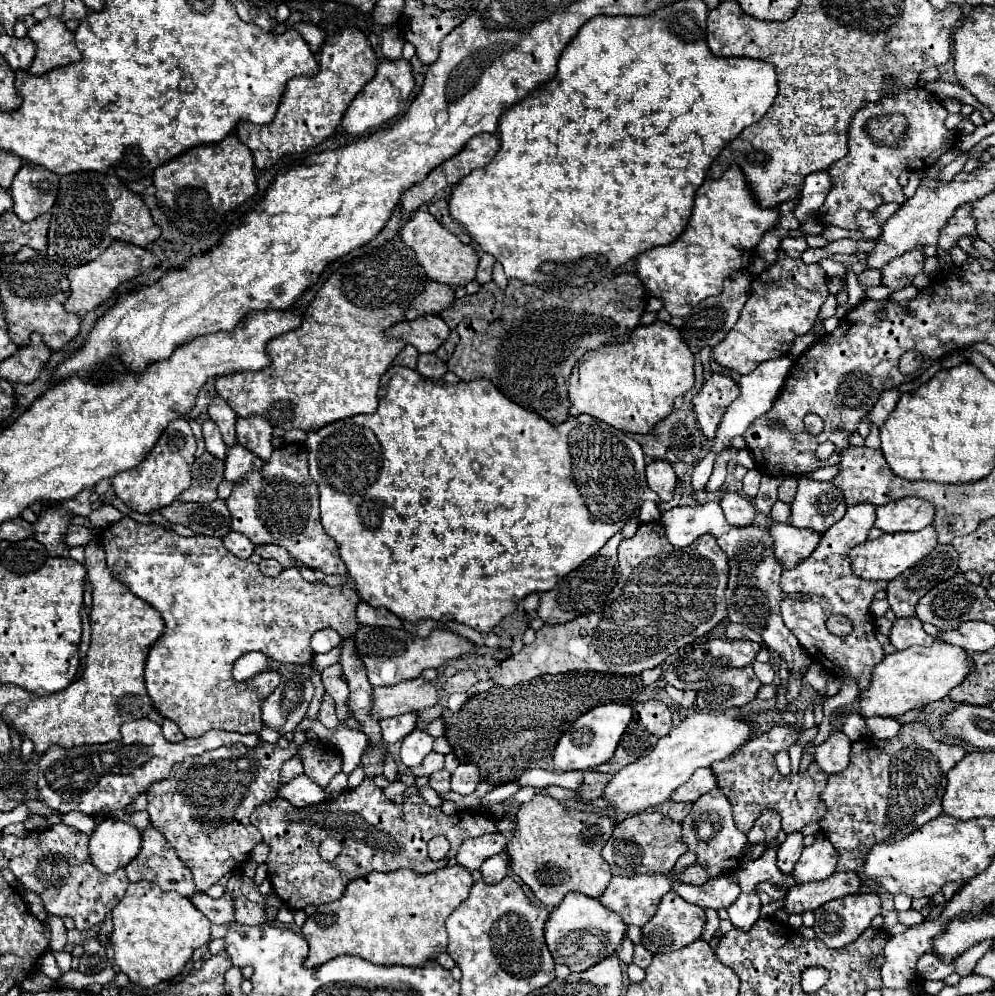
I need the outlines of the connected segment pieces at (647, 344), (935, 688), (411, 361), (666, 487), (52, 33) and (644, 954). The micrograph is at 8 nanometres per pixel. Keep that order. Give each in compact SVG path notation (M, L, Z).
M653 321L651 325L639 325L627 343L623 345L605 345L597 351L589 351L575 367L569 379L569 399L571 409L569 413L573 417L587 413L595 419L621 429L625 433L649 433L661 419L665 419L671 409L673 401L677 397L683 397L693 385L695 385L695 373L693 373L693 353L685 345L679 329L675 329L669 323Z
M935 641L931 647L909 647L905 651L897 651L887 655L873 671L873 685L861 693L861 711L865 717L891 717L901 715L917 707L925 707L933 701L939 701L949 695L949 691L975 669L973 661L967 657L967 651L949 645L943 641Z
M407 345L407 347L393 359L393 365L403 365L403 367L409 367L409 369L415 369L415 367L417 367L417 357L419 357L419 351L417 351L413 345Z
M655 459L647 465L645 475L647 475L647 485L649 485L651 491L655 491L663 501L673 499L673 491L675 491L675 485L677 485L677 475L675 475L671 463Z
M57 17L45 19L29 29L27 35L35 47L37 55L27 69L31 75L45 75L55 67L63 67L75 61L81 61L81 53L75 47L73 33L65 27L65 23Z
M637 943L637 945L635 945L635 951L633 951L633 963L645 969L645 967L651 965L651 959L653 959L653 955L651 955L641 943Z

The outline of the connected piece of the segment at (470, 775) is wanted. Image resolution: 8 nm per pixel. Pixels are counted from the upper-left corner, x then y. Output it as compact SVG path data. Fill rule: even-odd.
M460 763L451 775L451 791L461 795L471 795L481 783L479 769L471 763Z

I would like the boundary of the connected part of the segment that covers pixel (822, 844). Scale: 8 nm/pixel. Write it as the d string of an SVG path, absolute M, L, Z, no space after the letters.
M817 835L815 843L805 847L799 861L795 863L793 877L797 877L799 883L823 881L835 873L837 859L839 859L839 853L831 845L831 841L823 835Z

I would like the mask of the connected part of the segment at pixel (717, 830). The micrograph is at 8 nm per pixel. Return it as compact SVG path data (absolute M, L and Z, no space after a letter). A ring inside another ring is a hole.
M715 787L711 793L705 793L693 803L689 815L683 819L683 841L689 845L689 851L697 855L697 863L701 861L709 867L713 879L739 869L739 855L743 851L743 845L747 843L747 837L735 827L729 799L721 793L719 787Z

